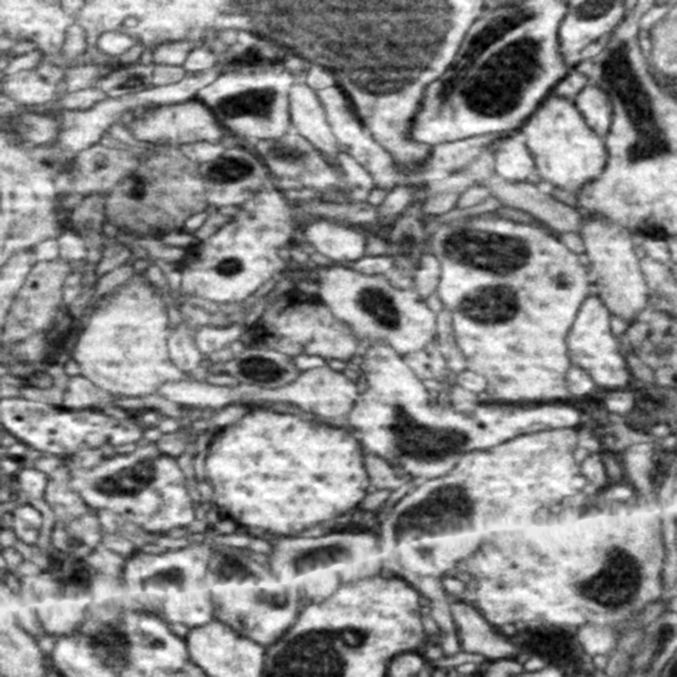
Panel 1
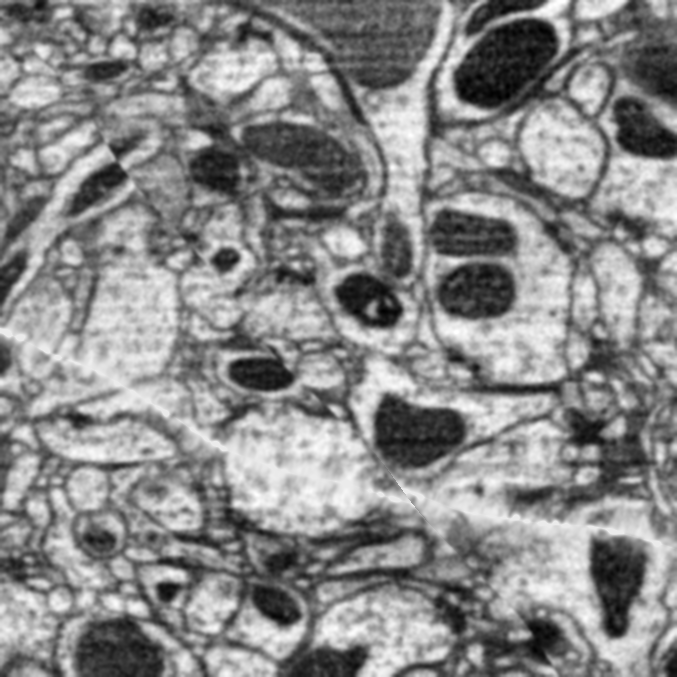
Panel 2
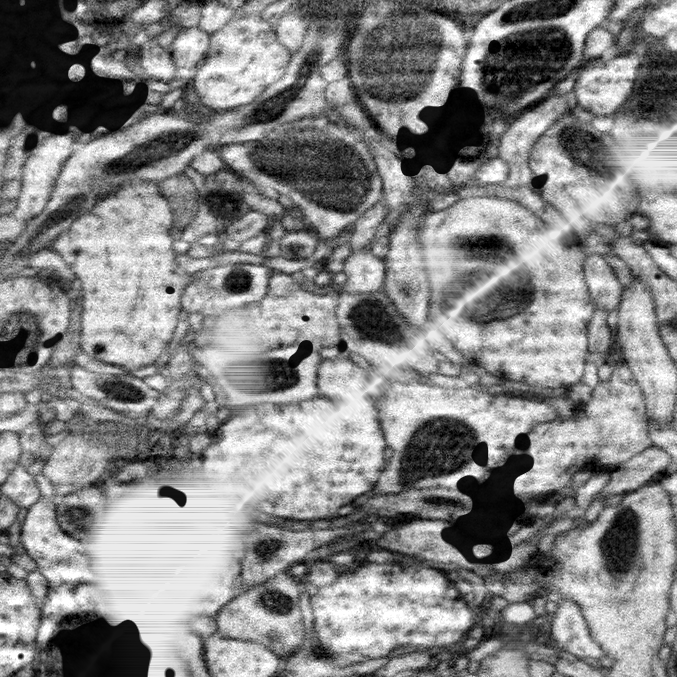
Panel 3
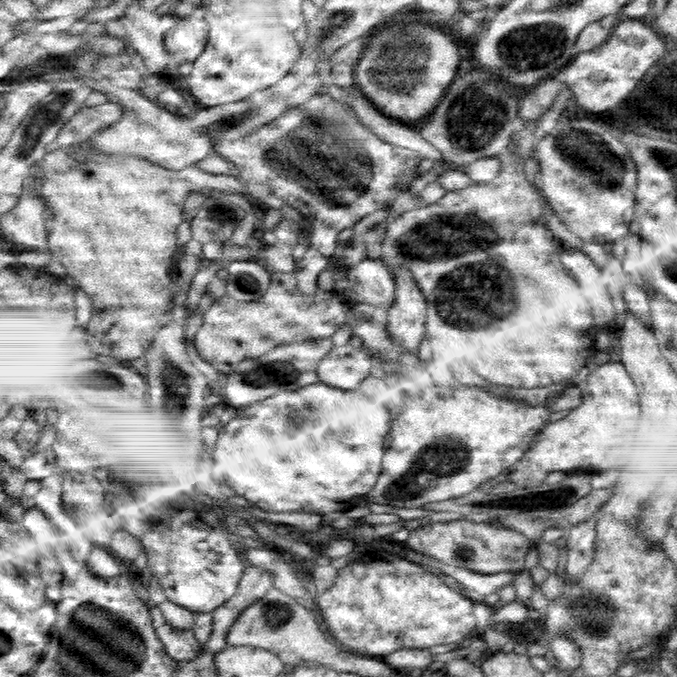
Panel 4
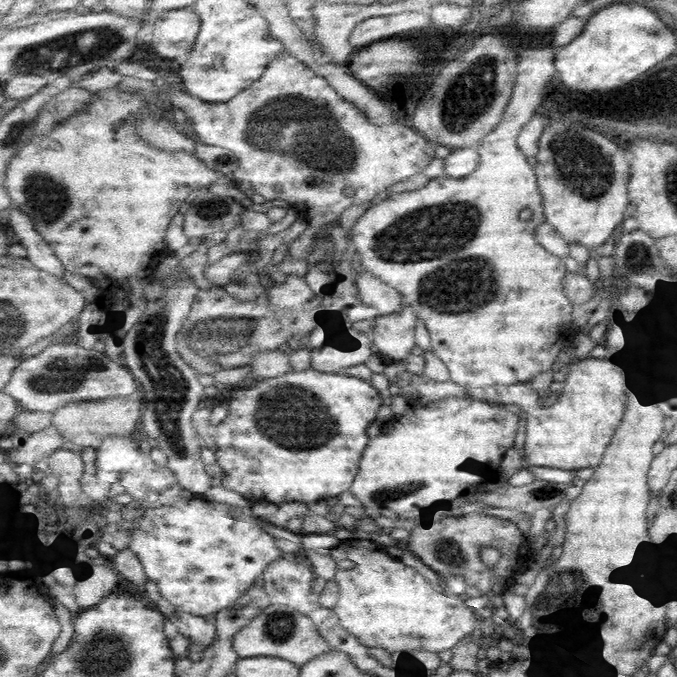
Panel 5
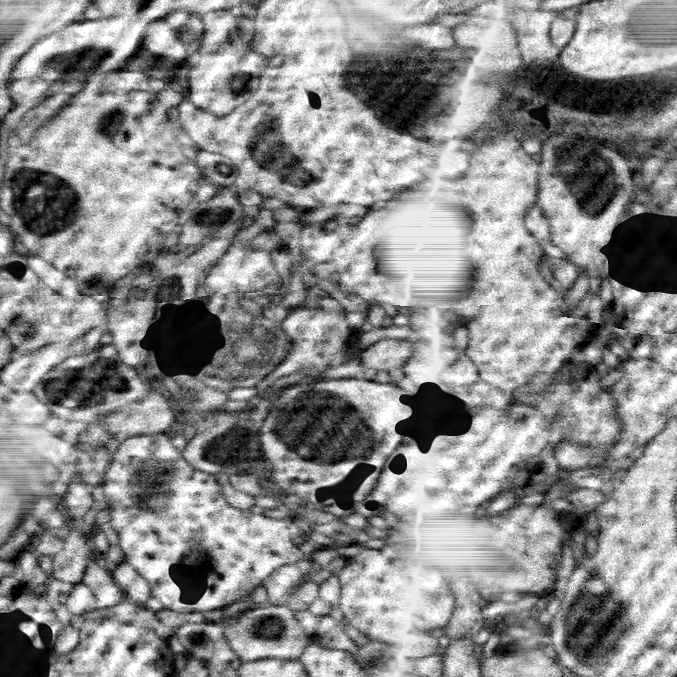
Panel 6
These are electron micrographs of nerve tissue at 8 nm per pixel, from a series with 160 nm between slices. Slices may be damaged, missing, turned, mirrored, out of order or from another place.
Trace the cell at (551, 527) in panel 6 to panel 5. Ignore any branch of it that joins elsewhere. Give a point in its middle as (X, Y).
(452, 547)

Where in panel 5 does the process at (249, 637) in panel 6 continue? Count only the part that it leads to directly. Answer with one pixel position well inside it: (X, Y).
(280, 632)

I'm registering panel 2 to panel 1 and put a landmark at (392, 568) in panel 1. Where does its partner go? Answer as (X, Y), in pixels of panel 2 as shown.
(401, 581)

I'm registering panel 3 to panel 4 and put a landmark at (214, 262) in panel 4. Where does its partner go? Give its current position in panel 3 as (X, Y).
(215, 264)

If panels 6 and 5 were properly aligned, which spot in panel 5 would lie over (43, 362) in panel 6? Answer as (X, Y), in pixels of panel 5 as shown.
(16, 350)

